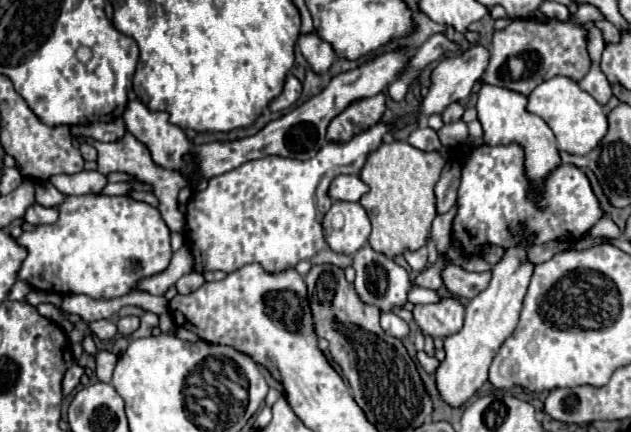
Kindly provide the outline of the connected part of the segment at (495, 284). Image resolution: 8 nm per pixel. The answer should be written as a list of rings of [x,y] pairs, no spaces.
[[[521,232],[521,236],[525,238],[525,242],[505,250],[503,260],[493,268],[489,288],[477,294],[465,308],[463,330],[445,338],[447,358],[437,368],[435,380],[443,400],[451,406],[461,406],[463,402],[467,402],[487,382],[487,370],[491,366],[493,356],[499,352],[503,342],[513,334],[517,326],[521,302],[533,274],[533,264],[525,258],[525,252],[529,250],[529,242],[533,242],[533,236],[527,236],[525,232]]]

